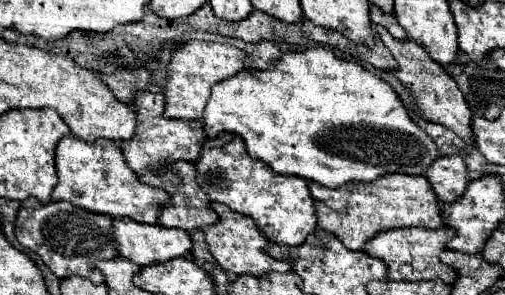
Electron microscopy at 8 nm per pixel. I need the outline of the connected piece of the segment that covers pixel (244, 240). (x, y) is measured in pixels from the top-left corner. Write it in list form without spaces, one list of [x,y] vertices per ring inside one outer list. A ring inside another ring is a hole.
[[[211,202],[209,206],[211,210],[217,212],[219,222],[211,226],[203,226],[201,232],[205,234],[205,242],[207,242],[211,256],[225,272],[257,276],[265,272],[289,272],[291,270],[289,262],[275,260],[263,250],[263,246],[267,246],[269,242],[265,240],[265,236],[261,236],[259,228],[253,224],[253,220],[249,220],[249,216],[241,216],[239,212],[233,212],[231,208],[225,208],[223,204],[217,204],[217,202]]]

